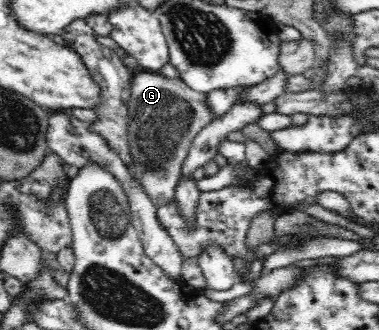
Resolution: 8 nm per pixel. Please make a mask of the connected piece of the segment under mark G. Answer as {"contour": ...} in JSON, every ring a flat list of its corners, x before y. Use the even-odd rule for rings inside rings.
{"contour":[[144,71,132,78,128,118,129,161,125,162,125,166,132,181,142,187,157,208,172,204,192,141,211,122,206,94,194,92,179,79,172,80,159,72]]}

